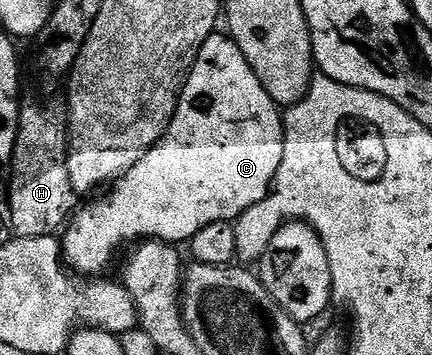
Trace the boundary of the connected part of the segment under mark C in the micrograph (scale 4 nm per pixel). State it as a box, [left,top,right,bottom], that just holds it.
[59,34,285,278]

